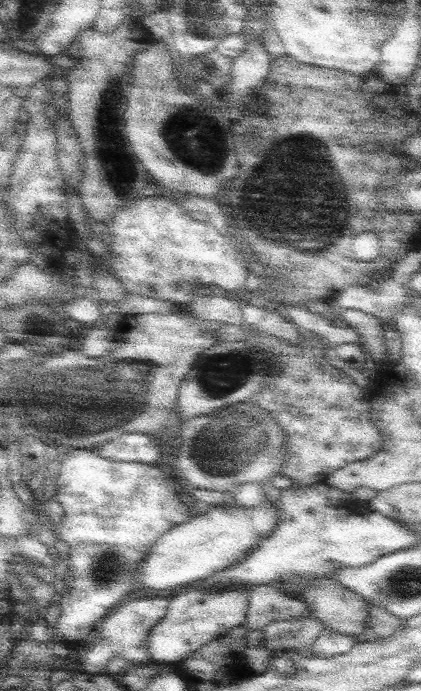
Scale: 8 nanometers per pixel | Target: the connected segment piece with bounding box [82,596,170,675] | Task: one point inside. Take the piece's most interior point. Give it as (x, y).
(124, 632)

